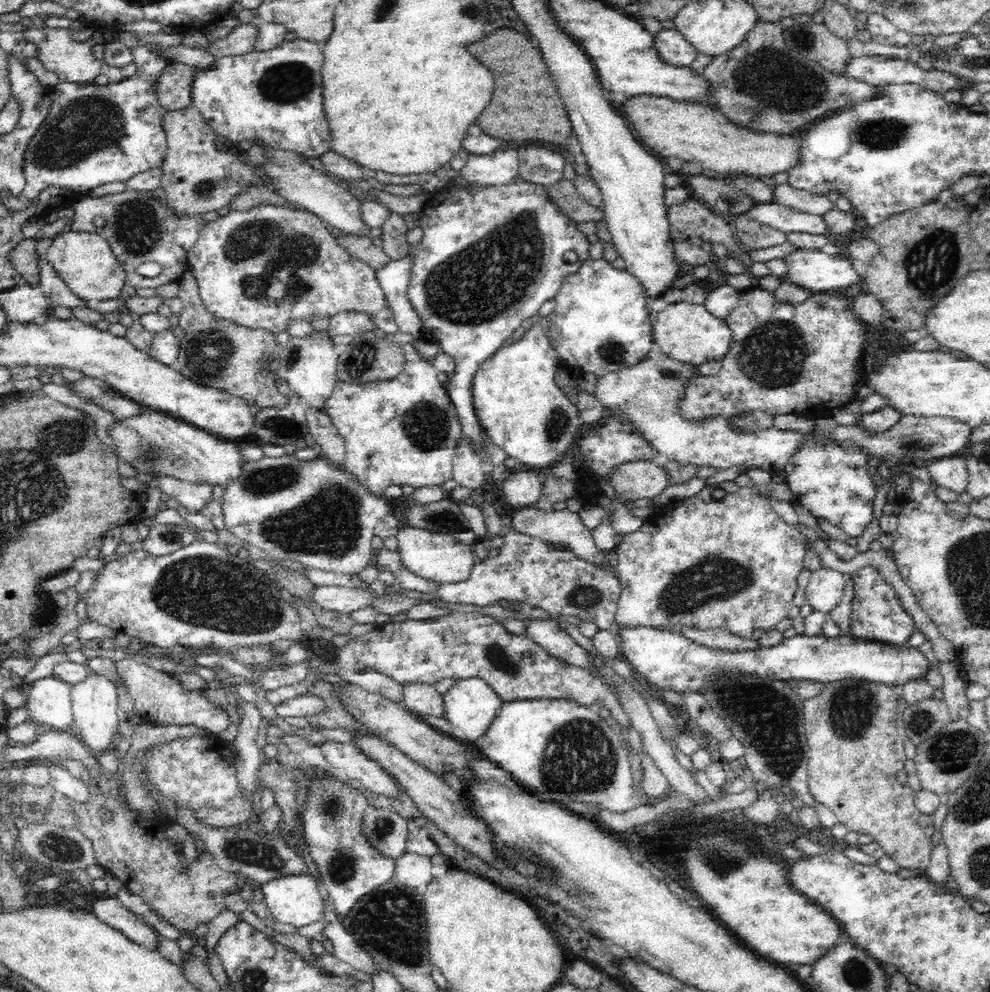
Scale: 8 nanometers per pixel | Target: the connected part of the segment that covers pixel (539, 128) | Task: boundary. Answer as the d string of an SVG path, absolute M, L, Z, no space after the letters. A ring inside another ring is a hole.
M496 30L492 34L488 34L480 44L472 44L472 54L476 58L480 58L480 62L486 68L492 68L494 76L496 76L496 92L492 94L492 102L485 108L486 112L480 114L475 122L482 131L499 140L518 142L534 142L542 140L542 142L552 142L552 144L566 144L568 136L572 136L572 124L567 113L563 98L560 96L557 86L552 82L551 72L548 72L547 64L541 50L538 46L532 46L530 40L516 32L516 30Z

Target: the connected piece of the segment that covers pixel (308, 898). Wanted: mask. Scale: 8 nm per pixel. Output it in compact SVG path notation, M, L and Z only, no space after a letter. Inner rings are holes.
M288 874L262 885L262 901L276 921L300 928L323 918L325 900L310 875Z

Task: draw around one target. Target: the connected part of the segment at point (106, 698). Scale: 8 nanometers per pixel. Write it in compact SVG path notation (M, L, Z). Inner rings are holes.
M89 672L84 680L77 681L71 685L71 699L73 710L73 723L69 726L68 731L74 732L81 737L81 740L94 751L112 750L116 743L116 728L118 728L118 692L114 681L100 673Z

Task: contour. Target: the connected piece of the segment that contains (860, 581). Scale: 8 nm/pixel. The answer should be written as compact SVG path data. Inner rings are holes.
M871 566L856 569L851 574L854 582L854 599L851 612L851 635L869 643L888 643L901 645L915 632L912 617L903 611L900 602L894 595L894 589L884 583L882 575Z

